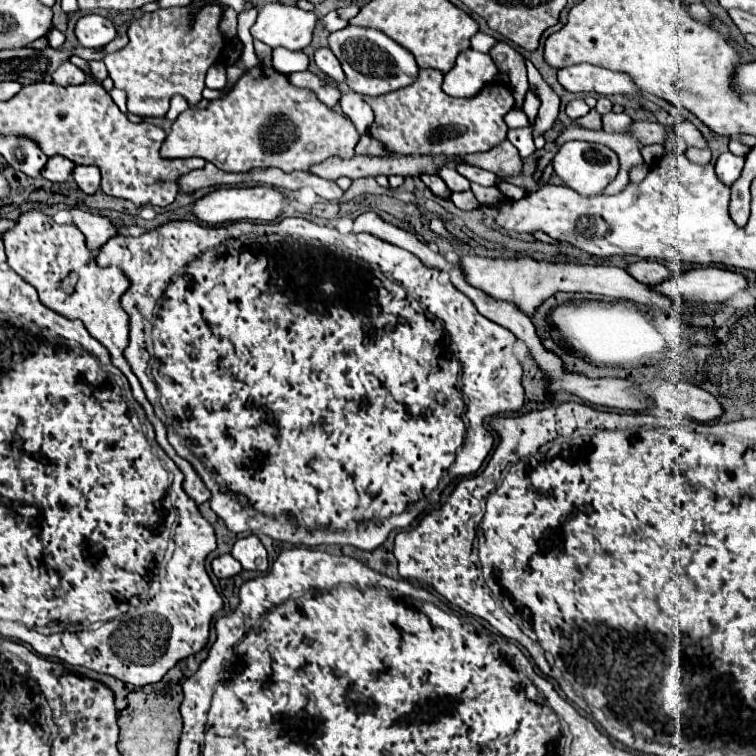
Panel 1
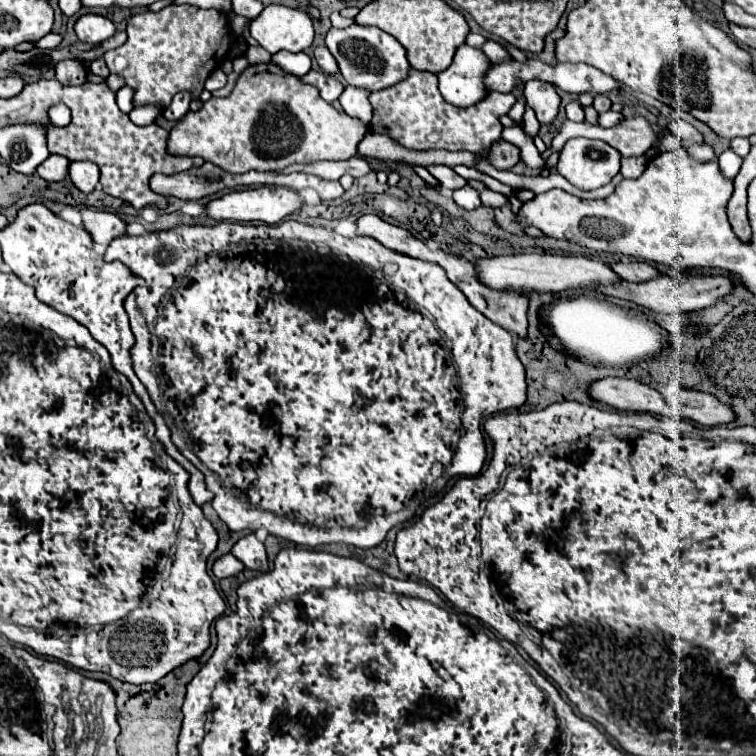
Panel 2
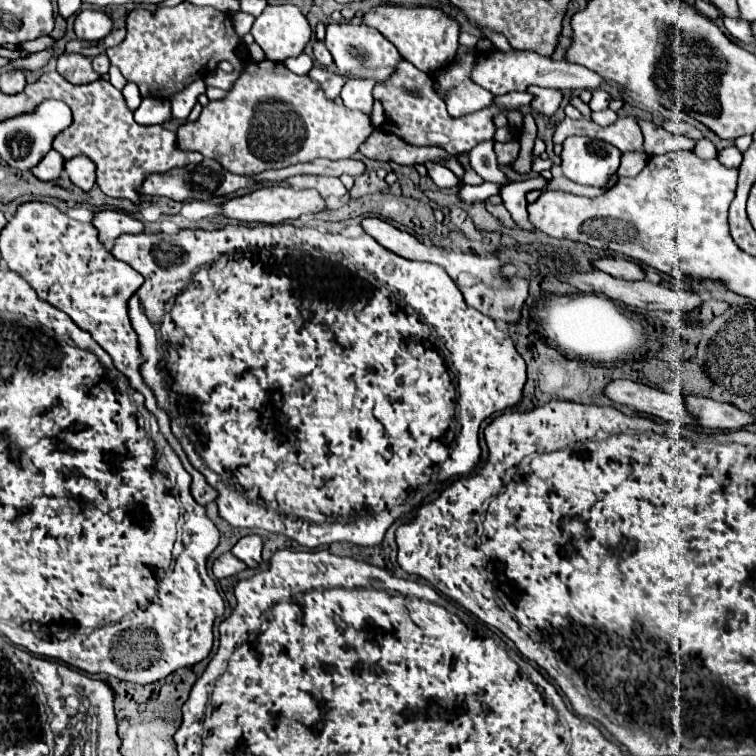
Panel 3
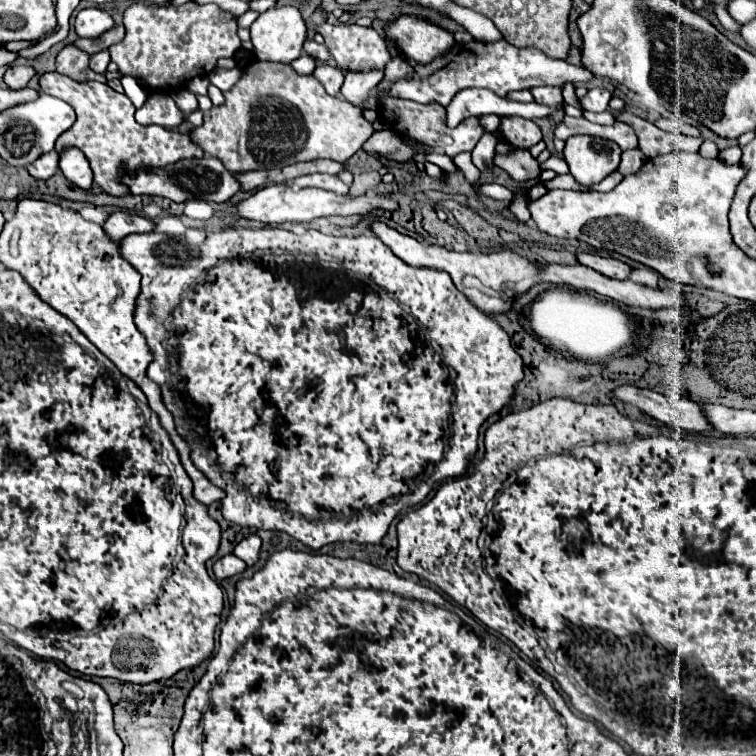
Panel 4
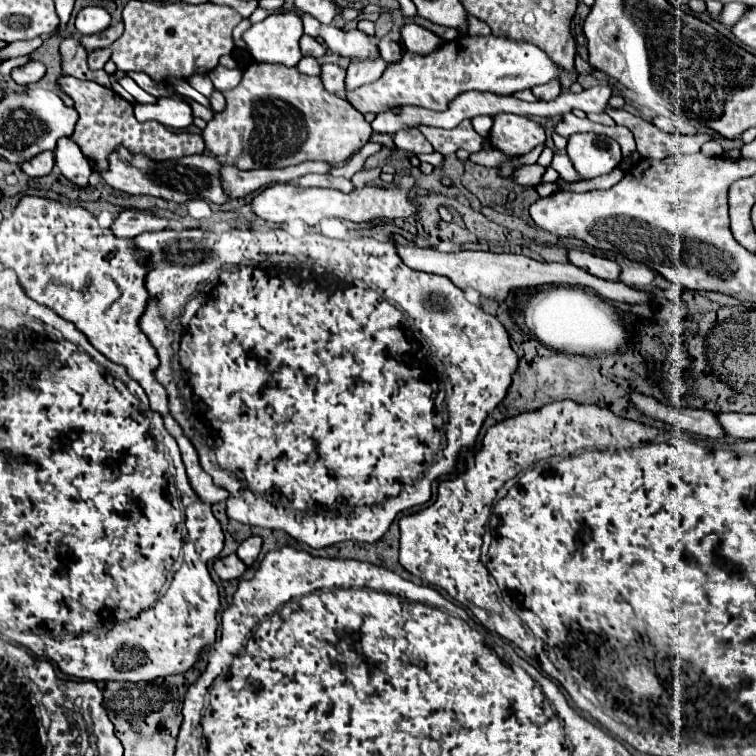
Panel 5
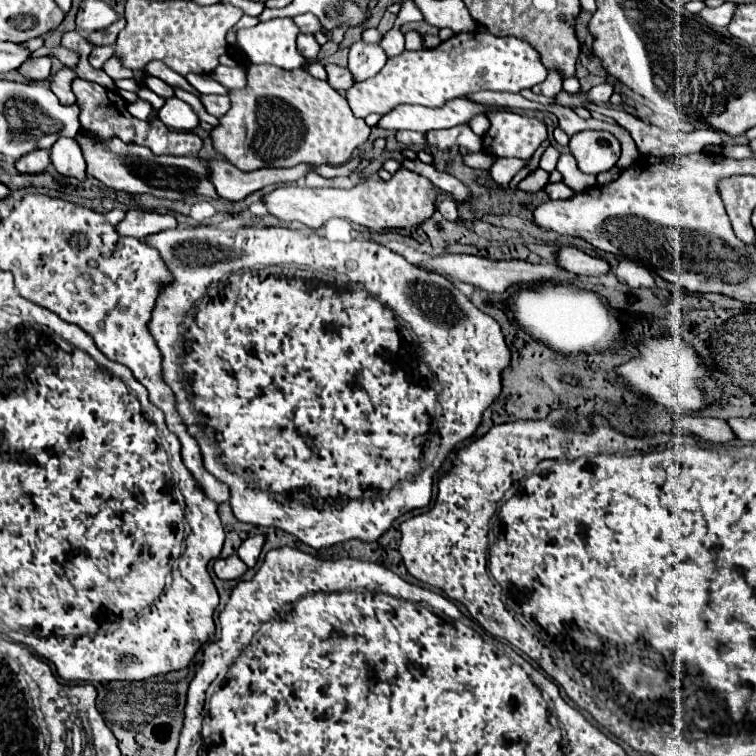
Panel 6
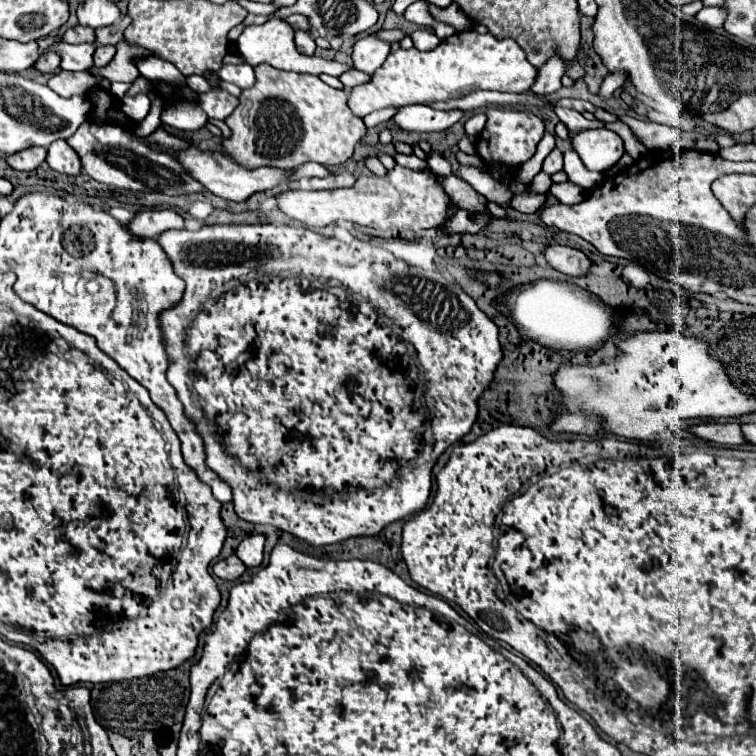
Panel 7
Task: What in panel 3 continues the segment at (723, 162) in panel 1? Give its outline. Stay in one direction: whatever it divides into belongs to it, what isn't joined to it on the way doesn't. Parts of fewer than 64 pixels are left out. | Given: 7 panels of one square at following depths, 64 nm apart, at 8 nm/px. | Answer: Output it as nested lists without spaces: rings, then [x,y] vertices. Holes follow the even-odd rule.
[[[730,146],[730,148],[720,150],[718,160],[720,160],[726,168],[738,168],[740,162],[742,162],[742,152],[740,152],[736,146]]]

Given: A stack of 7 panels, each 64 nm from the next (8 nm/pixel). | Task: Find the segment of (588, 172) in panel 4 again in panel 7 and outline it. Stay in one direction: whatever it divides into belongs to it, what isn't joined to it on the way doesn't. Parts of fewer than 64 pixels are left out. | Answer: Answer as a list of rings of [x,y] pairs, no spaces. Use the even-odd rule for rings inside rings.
[[[606,128],[582,130],[572,138],[572,144],[586,168],[598,172],[612,168],[624,154],[622,138]]]

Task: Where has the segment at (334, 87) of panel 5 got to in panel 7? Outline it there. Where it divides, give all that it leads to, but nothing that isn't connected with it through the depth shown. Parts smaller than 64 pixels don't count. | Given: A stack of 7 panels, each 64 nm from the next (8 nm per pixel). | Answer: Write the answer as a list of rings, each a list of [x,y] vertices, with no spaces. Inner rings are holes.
[[[350,70],[350,72],[342,74],[340,80],[344,82],[346,90],[350,90],[350,88],[354,88],[354,86],[358,86],[358,84],[366,84],[366,82],[370,82],[372,76],[366,74],[366,72],[360,72],[360,70]]]

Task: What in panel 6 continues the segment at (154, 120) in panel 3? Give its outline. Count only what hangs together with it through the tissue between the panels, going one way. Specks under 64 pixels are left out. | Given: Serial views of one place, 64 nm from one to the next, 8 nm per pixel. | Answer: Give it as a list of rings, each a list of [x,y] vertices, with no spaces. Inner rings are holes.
[[[138,98],[138,100],[132,102],[132,104],[128,104],[126,108],[128,108],[128,112],[130,112],[132,116],[136,116],[138,120],[146,120],[146,118],[152,114],[152,106],[150,106],[146,100],[142,100],[142,98]],[[168,98],[166,104],[162,106],[162,110],[158,112],[158,118],[172,130],[184,130],[190,132],[200,124],[198,114],[192,110],[190,104],[174,98]]]

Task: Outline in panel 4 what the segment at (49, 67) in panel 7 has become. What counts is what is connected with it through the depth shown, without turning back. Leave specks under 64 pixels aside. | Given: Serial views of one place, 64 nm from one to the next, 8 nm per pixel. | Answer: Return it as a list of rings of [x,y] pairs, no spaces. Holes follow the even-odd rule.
[[[12,66],[8,68],[6,76],[4,76],[4,82],[14,88],[14,90],[20,90],[20,88],[26,88],[26,84],[36,76],[38,72],[32,68],[32,66]]]

